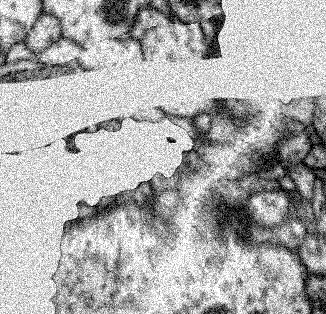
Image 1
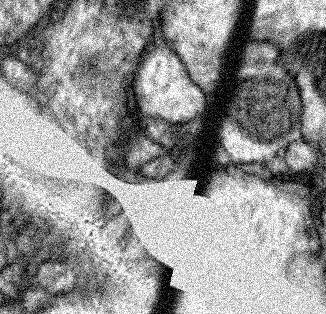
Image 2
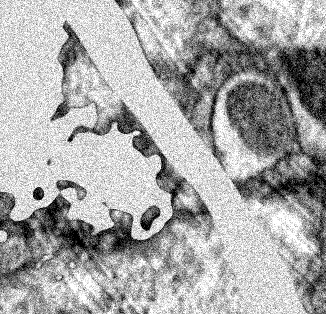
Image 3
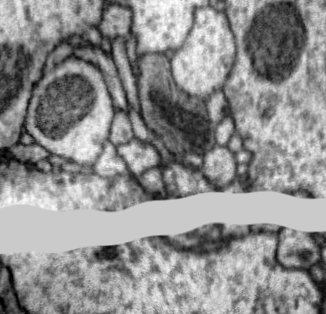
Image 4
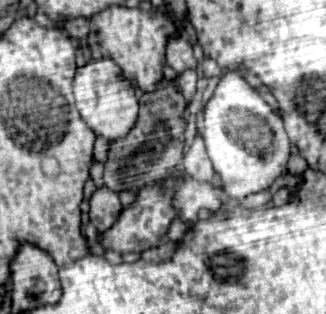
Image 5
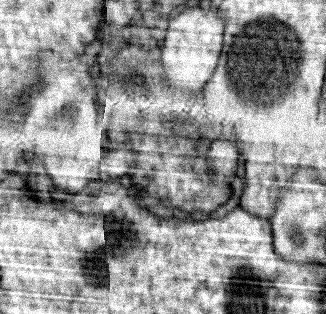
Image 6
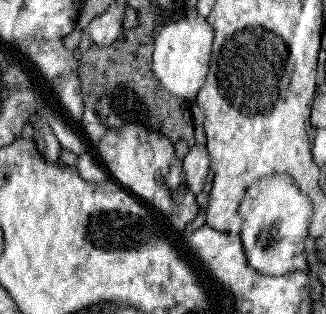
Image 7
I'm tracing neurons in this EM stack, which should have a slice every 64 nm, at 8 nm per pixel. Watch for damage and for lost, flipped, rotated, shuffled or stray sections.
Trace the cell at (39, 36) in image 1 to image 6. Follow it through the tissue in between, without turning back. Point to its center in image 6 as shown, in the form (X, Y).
(119, 11)

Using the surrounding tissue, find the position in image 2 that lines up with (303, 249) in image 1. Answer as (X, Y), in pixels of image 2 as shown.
(36, 308)

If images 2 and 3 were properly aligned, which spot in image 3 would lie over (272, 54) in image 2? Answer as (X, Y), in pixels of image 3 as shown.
(262, 68)

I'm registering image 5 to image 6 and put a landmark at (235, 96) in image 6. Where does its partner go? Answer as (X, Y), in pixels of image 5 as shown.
(64, 143)

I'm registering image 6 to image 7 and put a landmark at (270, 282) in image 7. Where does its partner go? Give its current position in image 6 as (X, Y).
(295, 271)

